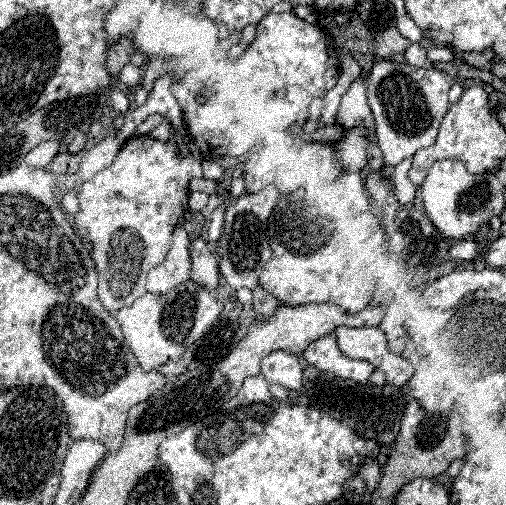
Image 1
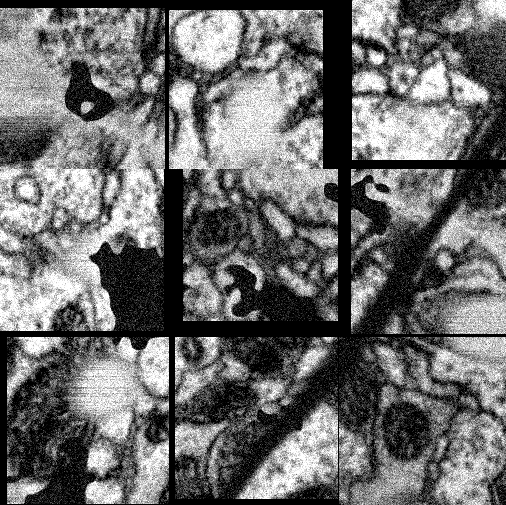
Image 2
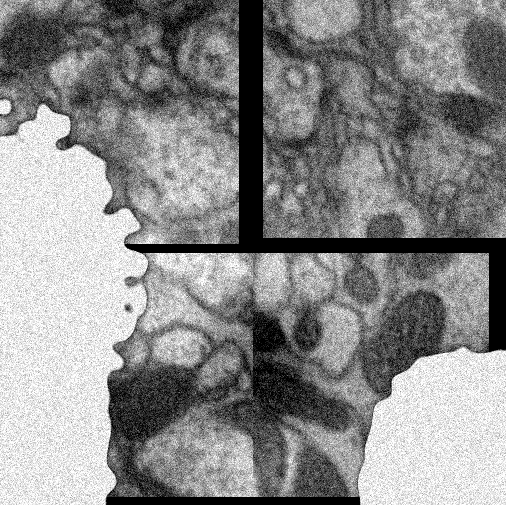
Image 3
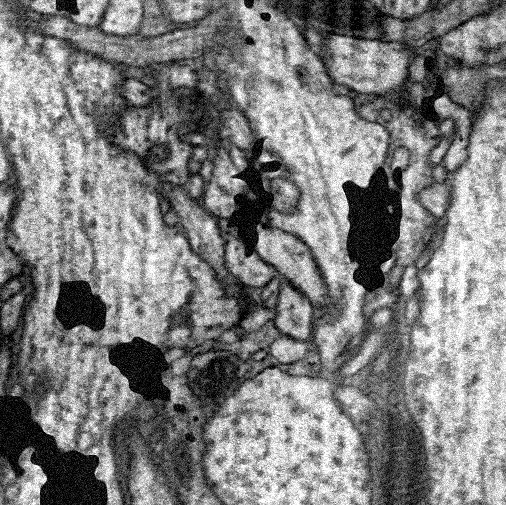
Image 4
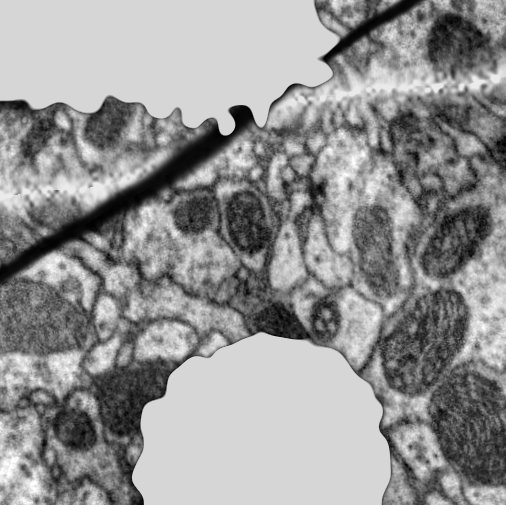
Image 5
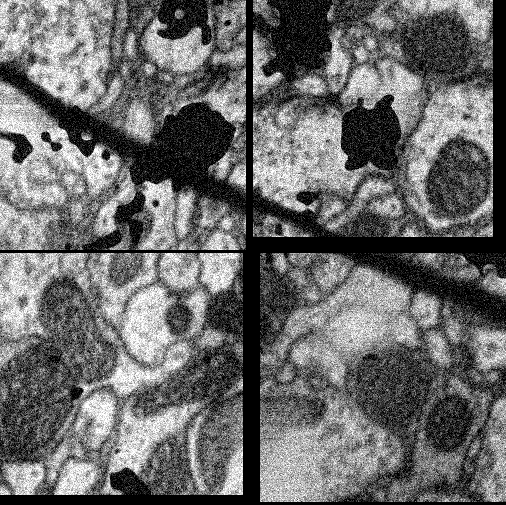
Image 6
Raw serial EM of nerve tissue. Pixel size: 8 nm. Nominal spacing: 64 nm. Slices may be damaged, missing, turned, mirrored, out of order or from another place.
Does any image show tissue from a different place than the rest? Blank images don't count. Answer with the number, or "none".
4

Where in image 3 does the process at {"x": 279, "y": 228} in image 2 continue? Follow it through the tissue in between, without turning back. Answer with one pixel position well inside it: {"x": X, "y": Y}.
{"x": 271, "y": 194}

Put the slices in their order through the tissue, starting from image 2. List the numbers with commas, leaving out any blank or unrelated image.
2, 6, 3, 5, 1

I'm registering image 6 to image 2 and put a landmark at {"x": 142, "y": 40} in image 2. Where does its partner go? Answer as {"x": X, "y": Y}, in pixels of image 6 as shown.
{"x": 111, "y": 37}

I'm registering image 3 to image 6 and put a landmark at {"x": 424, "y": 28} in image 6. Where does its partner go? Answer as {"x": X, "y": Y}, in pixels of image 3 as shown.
{"x": 46, "y": 20}

